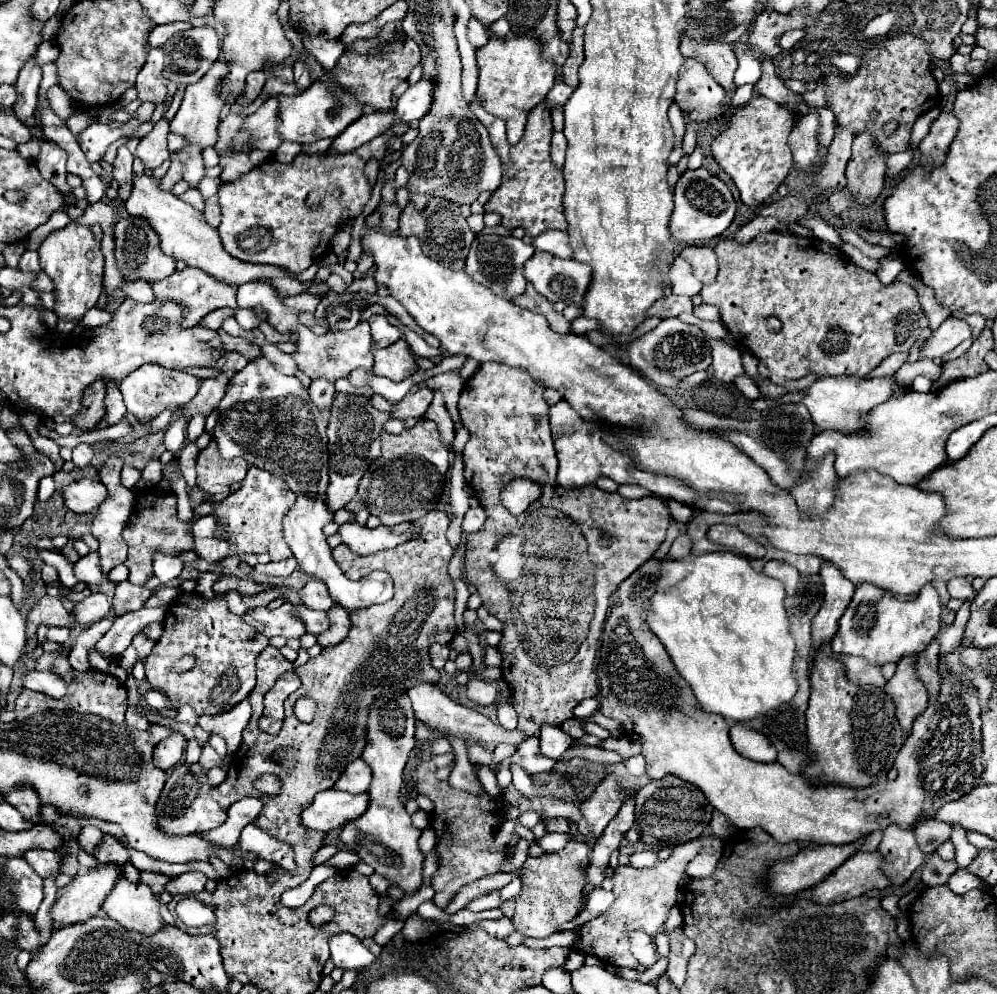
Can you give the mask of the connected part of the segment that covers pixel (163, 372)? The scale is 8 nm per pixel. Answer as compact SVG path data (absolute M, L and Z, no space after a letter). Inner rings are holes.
M143 364L119 382L119 390L123 394L127 412L135 414L139 418L147 418L147 416L157 416L163 410L177 412L187 400L191 400L197 394L199 380L195 376L181 372L181 370L163 368L159 364Z

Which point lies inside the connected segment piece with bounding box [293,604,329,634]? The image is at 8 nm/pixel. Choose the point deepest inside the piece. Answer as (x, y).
(315, 622)

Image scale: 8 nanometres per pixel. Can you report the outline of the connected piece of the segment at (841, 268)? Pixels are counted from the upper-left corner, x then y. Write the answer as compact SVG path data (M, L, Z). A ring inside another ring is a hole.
M765 232L745 246L733 240L721 240L715 246L715 254L719 260L717 282L703 286L701 298L719 308L733 342L741 350L753 352L753 356L769 368L769 380L777 386L807 374L865 378L889 354L909 352L921 330L929 324L913 286L905 282L885 286L873 272L859 268L847 260L839 248L817 238L809 240L795 234ZM769 316L777 316L783 322L777 334L767 332L765 320Z

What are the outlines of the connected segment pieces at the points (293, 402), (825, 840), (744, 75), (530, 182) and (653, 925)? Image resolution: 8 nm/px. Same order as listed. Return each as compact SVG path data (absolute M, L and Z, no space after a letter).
M257 358L255 362L249 362L239 374L235 374L227 386L227 392L223 400L219 402L219 416L215 428L209 432L211 440L217 442L219 454L225 460L231 460L235 456L245 458L251 466L263 468L267 472L273 472L275 476L283 478L289 488L297 494L295 504L285 512L283 518L283 536L285 542L289 544L293 556L297 558L301 570L313 578L323 580L329 586L329 592L337 604L343 604L349 612L355 608L367 608L379 602L387 602L387 596L393 596L393 582L391 576L383 570L373 570L365 574L361 580L349 580L343 576L339 566L335 564L331 556L331 548L327 544L327 536L323 534L323 526L333 520L333 514L329 512L327 504L323 504L323 492L327 490L327 480L329 480L329 454L327 454L327 426L321 418L319 408L311 402L307 390L301 386L297 378L283 376L275 370L275 366L265 358Z
M661 560L645 562L641 568L637 568L629 578L621 582L617 592L611 596L611 612L603 626L601 636L601 650L599 650L599 686L601 686L601 714L615 718L621 728L623 736L633 740L639 736L641 742L641 754L647 760L647 776L657 780L667 774L675 774L689 784L697 786L711 806L725 814L731 824L737 828L763 828L767 830L775 840L781 844L787 844L791 840L803 842L803 844L851 844L859 838L871 834L873 830L885 830L891 824L897 824L899 828L913 830L919 820L927 818L923 814L937 812L945 802L959 800L967 792L971 792L981 782L981 708L977 694L961 694L951 686L951 678L943 672L943 666L949 666L951 674L961 678L963 682L971 684L967 674L963 674L959 664L961 648L953 654L949 654L945 660L941 660L939 674L941 674L941 694L929 700L929 708L925 716L919 716L913 724L913 732L907 738L905 746L901 748L895 768L899 770L899 776L893 782L875 784L871 788L847 788L847 786L811 786L803 776L787 772L779 762L761 764L753 762L749 758L743 758L731 744L729 738L729 724L723 716L703 712L699 706L691 686L679 676L675 664L671 662L665 646L659 642L659 638L649 630L645 616L649 598L655 592L655 580L659 574Z
M735 44L735 54L739 60L739 68L735 72L735 84L753 84L761 77L761 62L755 58L747 44Z
M475 100L471 102L471 110L475 112L475 116L487 126L489 130L489 136L491 136L491 144L501 160L501 166L503 166L503 180L501 180L501 186L491 194L489 202L485 204L485 212L499 212L501 214L501 224L509 230L521 226L529 236L537 236L545 230L567 230L567 222L565 222L565 216L563 216L563 194L565 194L565 180L563 180L563 174L561 170L551 162L551 156L549 156L549 144L551 144L551 136L553 136L553 126L551 126L551 114L549 110L545 108L545 104L539 104L535 110L531 110L529 114L529 120L527 120L527 128L525 128L525 136L519 140L519 144L511 146L507 142L506 134L504 132L504 126L499 126L499 133L495 130L495 116L491 116L489 112L485 112L481 100Z
M697 838L697 840L675 846L671 856L667 860L661 860L655 868L635 870L631 866L617 866L613 874L615 902L611 904L607 912L591 918L577 930L577 950L581 950L586 955L596 956L604 964L635 970L639 962L631 960L629 956L627 932L644 930L650 936L654 936L663 930L669 908L675 906L677 886L681 878L685 878L685 868L699 854L699 850L701 850L701 842Z

